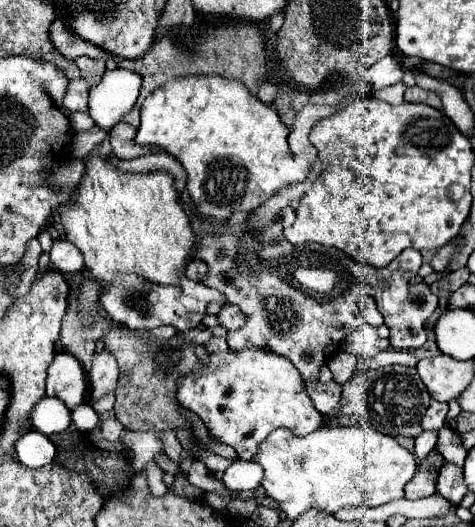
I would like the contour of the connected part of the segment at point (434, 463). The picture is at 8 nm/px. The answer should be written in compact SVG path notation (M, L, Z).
M433 447L433 451L427 455L427 459L423 461L421 469L417 469L415 477L409 481L409 485L405 485L405 497L407 499L423 499L435 493L435 481L437 481L437 471L445 459L443 455L437 451L437 447Z

